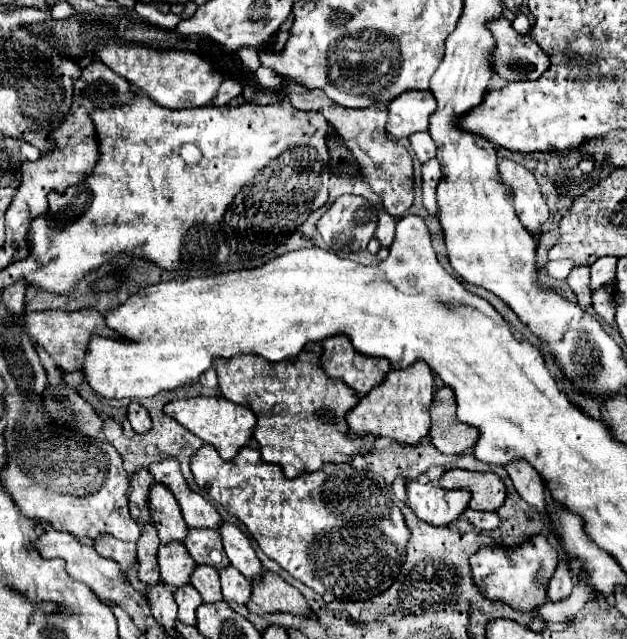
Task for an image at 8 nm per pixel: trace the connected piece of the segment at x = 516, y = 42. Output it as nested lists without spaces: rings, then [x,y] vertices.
[[[504,16],[488,22],[488,30],[496,40],[492,64],[504,80],[538,80],[548,70],[548,54],[530,36],[518,34]]]

